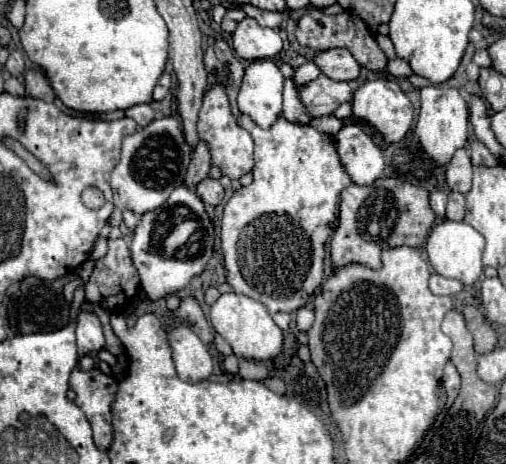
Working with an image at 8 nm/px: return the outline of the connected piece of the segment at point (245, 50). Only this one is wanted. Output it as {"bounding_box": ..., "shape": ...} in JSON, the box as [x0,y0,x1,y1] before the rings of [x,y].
{"bounding_box":[233,17,283,59],"shape":[[[245,17],[233,31],[233,49],[241,59],[269,59],[279,55],[283,41],[275,29],[261,27],[255,19]]]}

